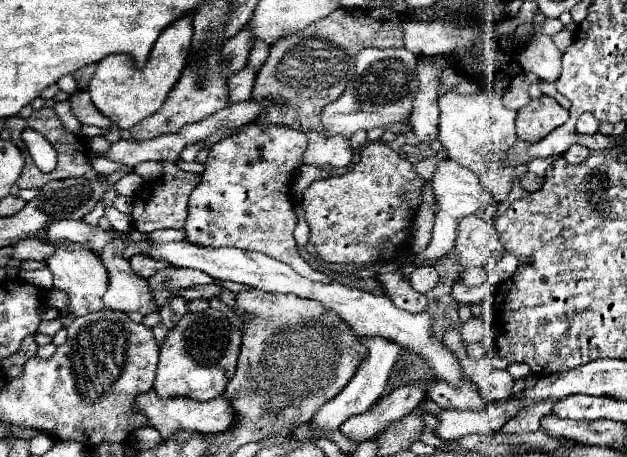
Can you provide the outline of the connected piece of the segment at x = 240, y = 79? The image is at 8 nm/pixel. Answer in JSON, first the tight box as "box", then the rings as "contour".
{"box":[228,67,258,99],"contour":[[[244,67],[236,75],[232,75],[228,83],[232,91],[232,99],[248,99],[248,95],[252,95],[256,75],[258,75],[258,69],[254,67]]]}

